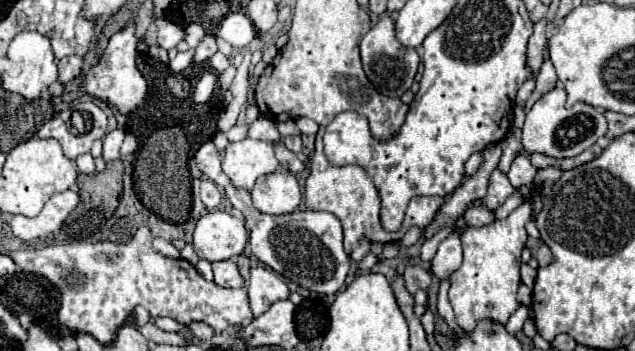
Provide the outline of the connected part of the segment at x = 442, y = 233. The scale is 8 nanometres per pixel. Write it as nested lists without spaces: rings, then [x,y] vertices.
[[[441,227],[433,237],[425,239],[425,243],[423,243],[423,247],[421,247],[421,259],[423,259],[423,261],[431,261],[431,259],[435,257],[435,251],[437,251],[439,243],[441,243],[447,235],[449,235],[449,229],[447,229],[447,227]]]

